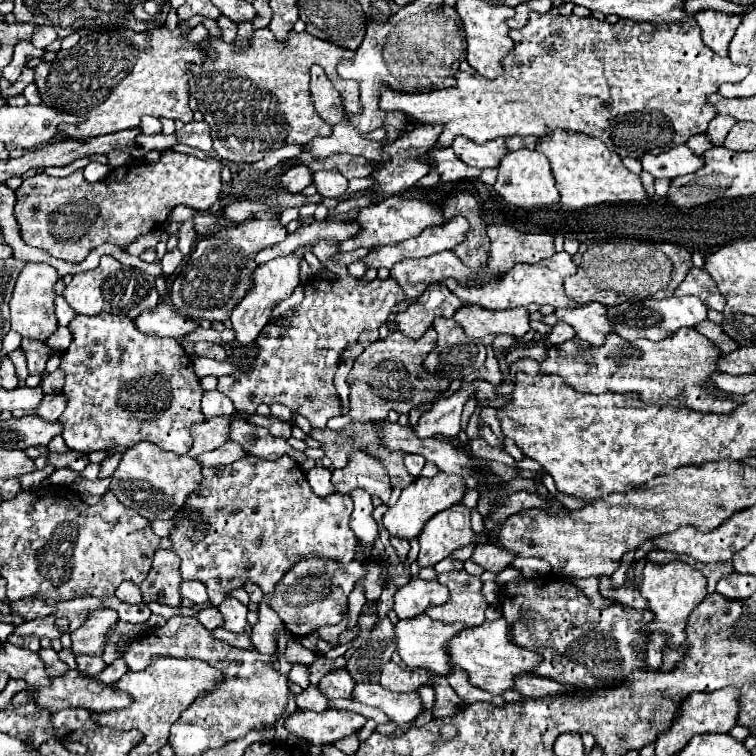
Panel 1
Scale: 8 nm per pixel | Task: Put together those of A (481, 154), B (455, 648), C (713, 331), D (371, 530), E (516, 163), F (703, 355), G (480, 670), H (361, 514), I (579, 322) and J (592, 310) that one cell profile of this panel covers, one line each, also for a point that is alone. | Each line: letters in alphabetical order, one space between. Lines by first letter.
A
B G
C
D H
E
F
I J

